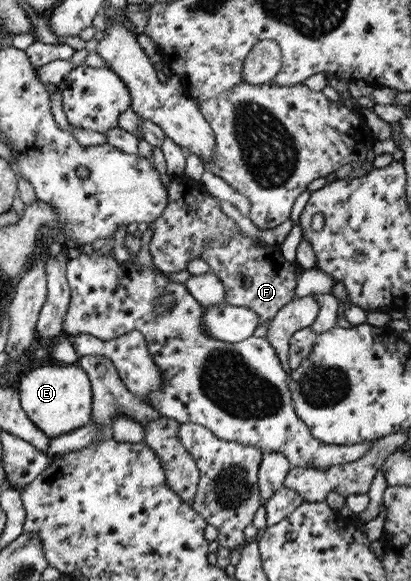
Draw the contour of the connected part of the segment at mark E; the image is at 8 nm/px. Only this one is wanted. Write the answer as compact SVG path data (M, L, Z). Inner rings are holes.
M49 361L36 364L21 378L18 391L22 410L38 430L49 438L59 437L72 430L84 427L92 413L92 388L84 370L77 364L64 364Z

